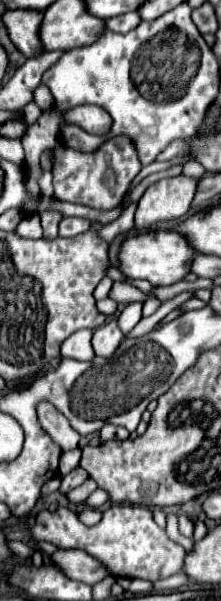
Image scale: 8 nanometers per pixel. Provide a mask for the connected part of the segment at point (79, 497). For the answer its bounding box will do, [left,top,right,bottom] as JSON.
[67,479,97,505]

